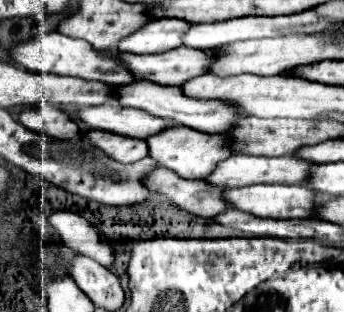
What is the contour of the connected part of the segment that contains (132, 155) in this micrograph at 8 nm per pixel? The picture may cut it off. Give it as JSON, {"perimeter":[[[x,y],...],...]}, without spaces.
{"perimeter":[[[91,130],[87,134],[91,138],[91,144],[107,152],[109,158],[119,160],[123,164],[137,162],[149,154],[149,144],[139,138],[131,136],[117,136],[113,132],[101,132],[101,130]]]}

